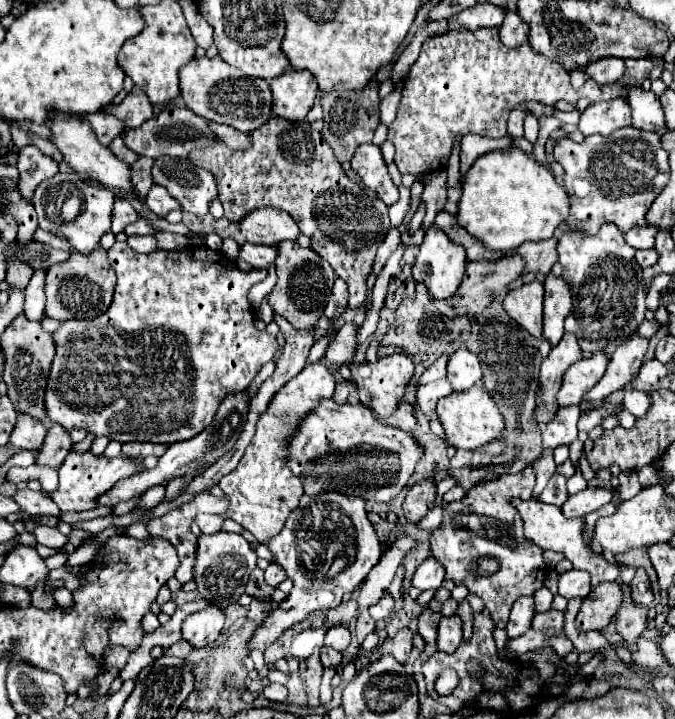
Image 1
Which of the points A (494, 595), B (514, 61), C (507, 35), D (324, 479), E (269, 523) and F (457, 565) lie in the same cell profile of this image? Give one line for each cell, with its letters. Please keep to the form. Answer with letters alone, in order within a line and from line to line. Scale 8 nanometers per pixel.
A F
B
C
D
E

